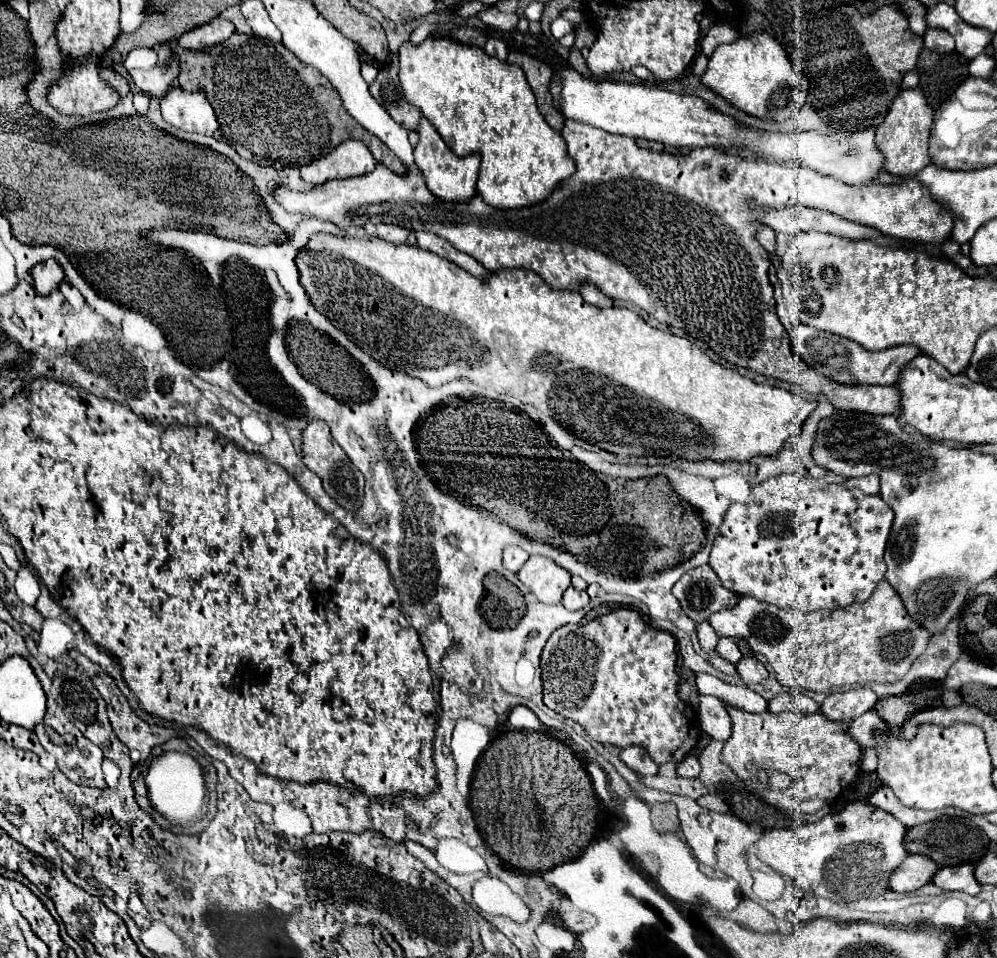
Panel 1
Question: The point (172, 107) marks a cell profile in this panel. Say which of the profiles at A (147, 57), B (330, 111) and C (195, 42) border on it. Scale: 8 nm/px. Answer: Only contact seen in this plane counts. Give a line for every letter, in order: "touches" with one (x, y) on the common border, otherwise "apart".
A: apart
B: touches (208, 102)
C: apart

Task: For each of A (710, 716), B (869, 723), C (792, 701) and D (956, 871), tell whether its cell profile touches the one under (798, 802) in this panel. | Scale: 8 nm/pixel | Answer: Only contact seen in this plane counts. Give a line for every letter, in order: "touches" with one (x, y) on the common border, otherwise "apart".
A: touches (731, 724)
B: touches (854, 737)
C: touches (792, 711)
D: apart

